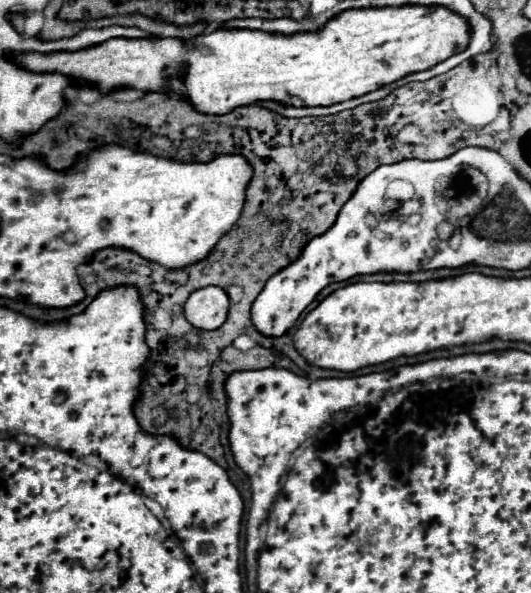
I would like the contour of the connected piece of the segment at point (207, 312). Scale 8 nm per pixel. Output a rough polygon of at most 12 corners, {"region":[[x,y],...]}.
{"region":[[202,287],[184,315],[194,327],[216,330],[228,315],[228,295]]}

